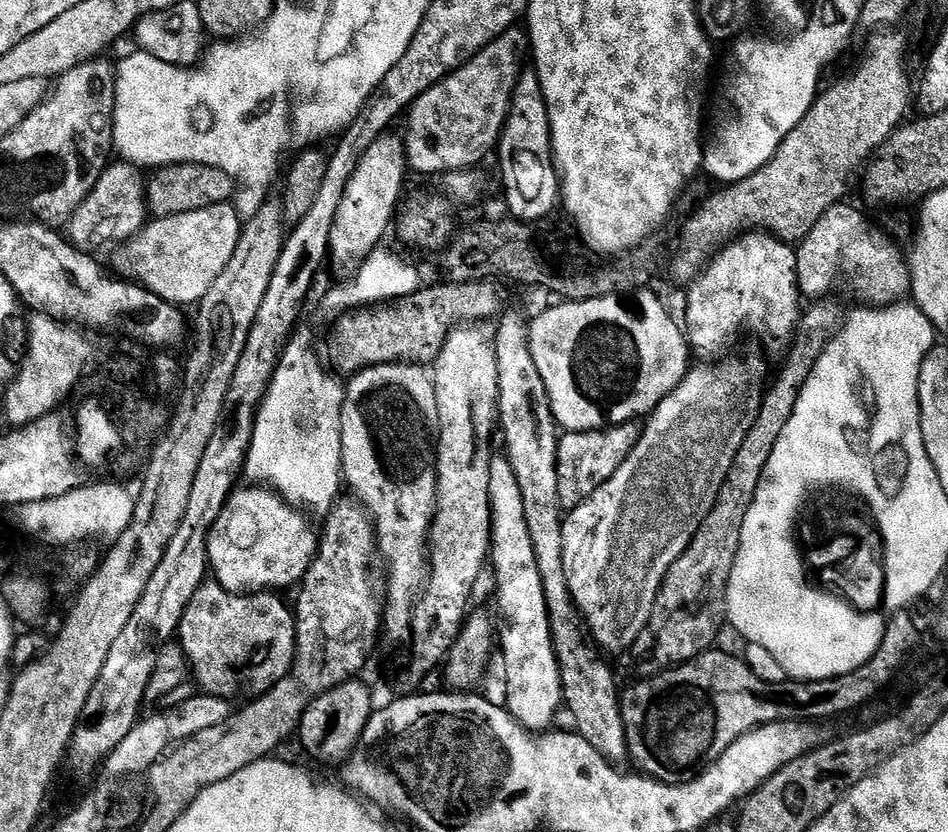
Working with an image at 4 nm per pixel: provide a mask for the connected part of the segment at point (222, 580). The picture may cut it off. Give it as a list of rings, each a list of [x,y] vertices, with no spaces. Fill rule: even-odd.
[[[248,486],[245,492],[239,492],[227,505],[226,519],[208,538],[208,562],[214,580],[226,591],[239,594],[267,593],[287,584],[299,585],[309,568],[310,557],[318,548],[318,536],[316,540],[307,518],[300,513],[303,511],[264,486]]]

